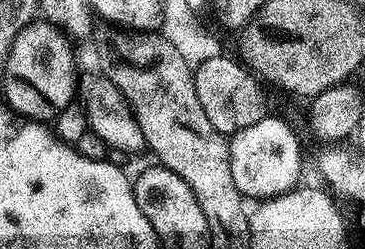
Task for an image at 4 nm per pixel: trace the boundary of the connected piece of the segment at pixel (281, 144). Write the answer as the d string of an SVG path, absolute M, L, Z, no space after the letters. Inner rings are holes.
M274 115L244 127L244 131L229 138L232 180L247 199L269 199L288 193L299 184L298 176L302 173L302 145L294 134L294 129L286 121Z

